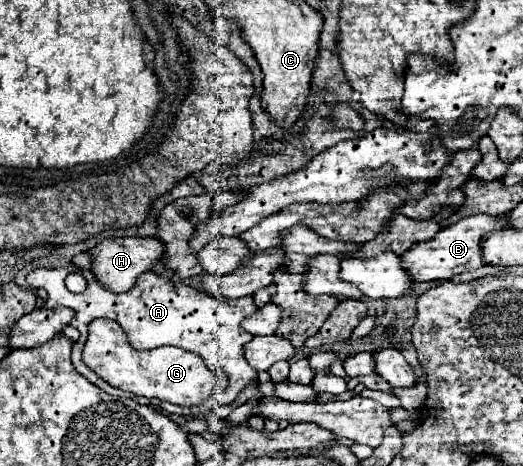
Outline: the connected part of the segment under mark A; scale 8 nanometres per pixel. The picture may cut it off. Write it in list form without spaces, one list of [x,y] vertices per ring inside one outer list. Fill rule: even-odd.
[[[74,264],[66,266],[66,268],[56,268],[56,270],[34,270],[28,274],[26,278],[28,286],[32,290],[36,288],[44,288],[48,292],[46,298],[46,308],[58,308],[58,306],[68,306],[76,310],[76,318],[72,320],[72,326],[80,330],[80,340],[74,344],[72,348],[72,364],[74,368],[86,376],[92,384],[96,384],[98,388],[106,390],[108,394],[114,396],[126,396],[124,390],[118,390],[110,384],[106,384],[102,378],[94,376],[94,370],[90,370],[84,362],[82,362],[82,348],[86,342],[86,326],[88,322],[92,322],[94,318],[114,318],[128,334],[128,342],[132,348],[138,350],[148,350],[148,348],[158,348],[158,346],[178,346],[184,348],[188,352],[200,354],[204,358],[204,362],[212,368],[212,370],[226,370],[230,384],[224,392],[224,404],[214,404],[212,412],[222,418],[227,418],[233,407],[230,404],[248,384],[256,382],[256,370],[252,366],[248,366],[246,358],[244,358],[244,344],[250,342],[254,336],[248,334],[246,330],[242,330],[240,322],[248,316],[252,316],[258,308],[252,302],[252,296],[246,298],[214,298],[214,294],[206,294],[196,290],[194,286],[188,286],[184,282],[168,282],[162,276],[154,274],[154,272],[144,272],[142,278],[138,278],[138,282],[134,284],[134,288],[130,292],[124,294],[114,294],[110,290],[106,290],[106,286],[102,286],[102,282],[98,282],[98,278],[94,278],[92,270],[78,270]],[[70,272],[80,272],[88,286],[82,294],[74,294],[64,286],[64,280]]]

